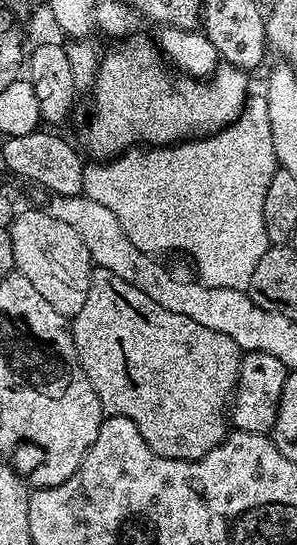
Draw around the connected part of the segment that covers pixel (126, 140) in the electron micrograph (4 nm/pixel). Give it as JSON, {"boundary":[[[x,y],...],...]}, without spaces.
{"boundary":[[[133,32],[117,41],[113,45],[116,47],[99,59],[91,87],[96,107],[88,130],[93,159],[111,160],[137,143],[167,146],[216,134],[237,118],[250,97],[249,75],[237,66],[217,65],[210,80],[191,76],[171,78],[159,45],[140,33]]]}

